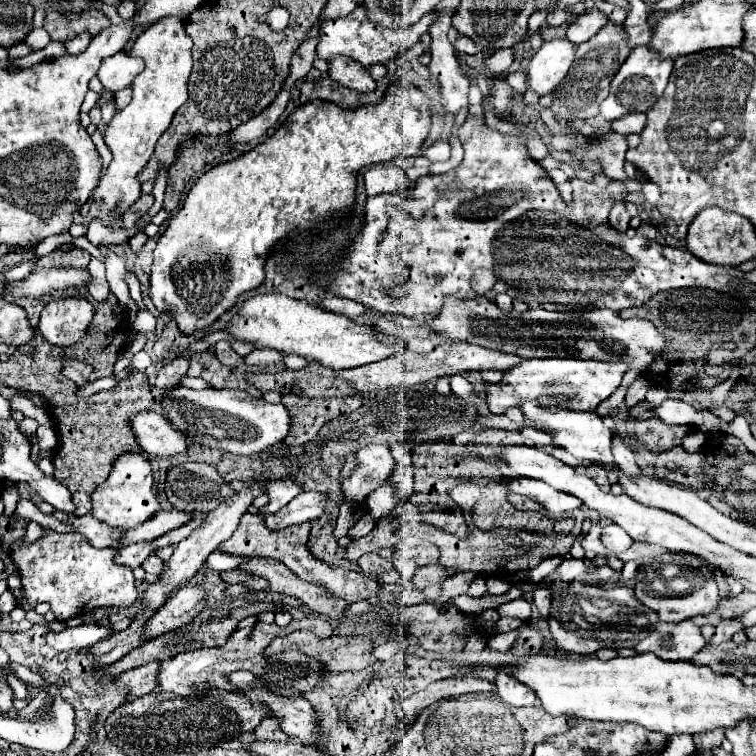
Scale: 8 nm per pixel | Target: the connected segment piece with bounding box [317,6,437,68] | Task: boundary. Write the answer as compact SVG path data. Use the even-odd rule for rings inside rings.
M359 6L345 18L325 20L321 24L321 34L319 34L319 44L317 44L317 58L329 62L335 56L347 56L351 60L361 62L365 68L373 66L373 64L385 64L387 60L395 58L401 50L413 46L423 34L427 34L429 26L435 18L437 18L437 12L429 12L429 16L423 16L415 26L409 26L407 30L387 30L387 28L377 28L375 24L371 24L367 20L365 6Z

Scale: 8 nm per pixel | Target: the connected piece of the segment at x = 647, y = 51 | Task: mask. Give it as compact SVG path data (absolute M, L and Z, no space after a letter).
M647 46L633 48L627 60L623 62L623 66L619 68L619 72L615 74L609 96L601 102L601 112L605 112L605 120L611 122L631 112L651 110L653 104L661 98L667 86L667 80L671 76L671 70L673 70L673 60L661 60L661 56L653 52L653 48L647 48Z

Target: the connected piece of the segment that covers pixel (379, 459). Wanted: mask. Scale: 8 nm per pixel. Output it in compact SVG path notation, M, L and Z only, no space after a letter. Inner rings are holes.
M369 444L357 454L357 466L353 474L341 484L347 500L363 502L371 492L375 492L395 470L395 458L387 446Z

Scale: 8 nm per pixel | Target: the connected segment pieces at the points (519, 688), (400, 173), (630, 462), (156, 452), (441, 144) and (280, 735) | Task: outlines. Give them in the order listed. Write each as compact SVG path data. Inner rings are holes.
M501 664L497 670L497 678L495 678L497 694L511 706L535 706L537 696L533 696L533 690L525 688L525 684L521 684L519 680L513 680L507 668L509 664Z
M391 164L369 166L363 176L365 176L365 192L367 192L367 196L401 192L401 190L411 186L411 180L407 178L405 170L401 170L397 166L391 166Z
M613 428L611 432L613 432L611 450L613 450L615 462L617 462L619 468L629 476L630 474L628 474L628 472L633 472L633 470L635 470L635 454L631 452L631 448L629 448L625 442L621 442L621 440L617 438L617 430L615 430L615 428Z
M141 412L133 418L131 426L139 446L151 456L169 458L185 454L187 450L187 436L177 432L173 424L159 412Z
M437 140L433 142L425 152L423 152L429 160L447 160L449 158L449 144L445 140Z
M273 718L263 720L255 728L255 732L257 732L259 740L271 740L271 742L285 742L285 740L289 740L289 736L281 730L281 724L277 724Z

